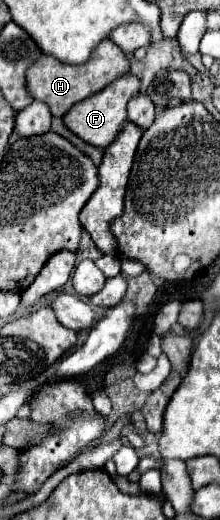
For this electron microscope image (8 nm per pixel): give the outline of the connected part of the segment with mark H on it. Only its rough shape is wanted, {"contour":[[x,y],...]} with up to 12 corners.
{"contour":[[109,40],[79,66],[39,56],[27,90],[53,116],[127,74]]}

